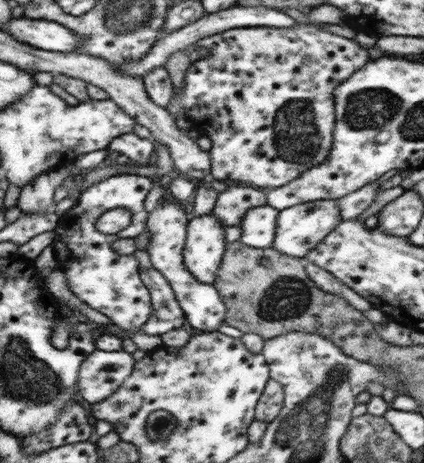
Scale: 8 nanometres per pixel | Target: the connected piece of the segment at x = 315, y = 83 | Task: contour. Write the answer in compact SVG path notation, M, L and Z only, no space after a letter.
M297 24L292 28L266 28L264 26L256 28L232 28L231 30L208 36L202 41L198 41L198 48L206 48L210 53L206 57L197 59L191 62L184 76L184 86L181 88L182 92L170 99L166 105L167 111L176 119L179 116L185 116L192 123L191 130L196 130L202 137L211 139L211 147L209 153L211 154L211 172L210 179L217 179L227 183L248 184L260 188L261 190L270 190L280 188L294 179L300 177L302 173L310 170L312 167L320 165L326 160L330 149L333 145L333 132L336 124L335 115L335 88L350 78L359 68L362 68L373 57L373 54L368 54L369 49L364 48L355 40L348 40L342 36L336 36L330 32L325 32L318 26L308 26L308 24Z

